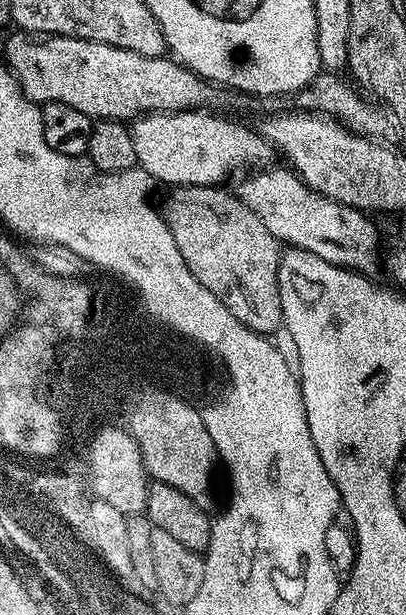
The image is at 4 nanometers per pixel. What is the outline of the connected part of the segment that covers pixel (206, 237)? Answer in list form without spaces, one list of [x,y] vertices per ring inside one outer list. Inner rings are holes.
[[[222,185],[213,187],[174,187],[171,195],[166,199],[164,214],[166,224],[176,237],[176,249],[180,249],[180,257],[192,269],[196,281],[204,285],[250,331],[257,335],[273,336],[273,331],[283,326],[282,306],[280,305],[280,289],[278,288],[278,266],[282,260],[282,251],[276,237],[268,233],[264,221],[244,201],[240,201],[233,190],[225,191]]]

